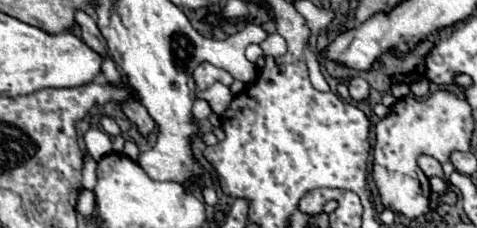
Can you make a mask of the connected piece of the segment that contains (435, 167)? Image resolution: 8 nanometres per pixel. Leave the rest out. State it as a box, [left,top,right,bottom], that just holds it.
[418,156,444,178]

